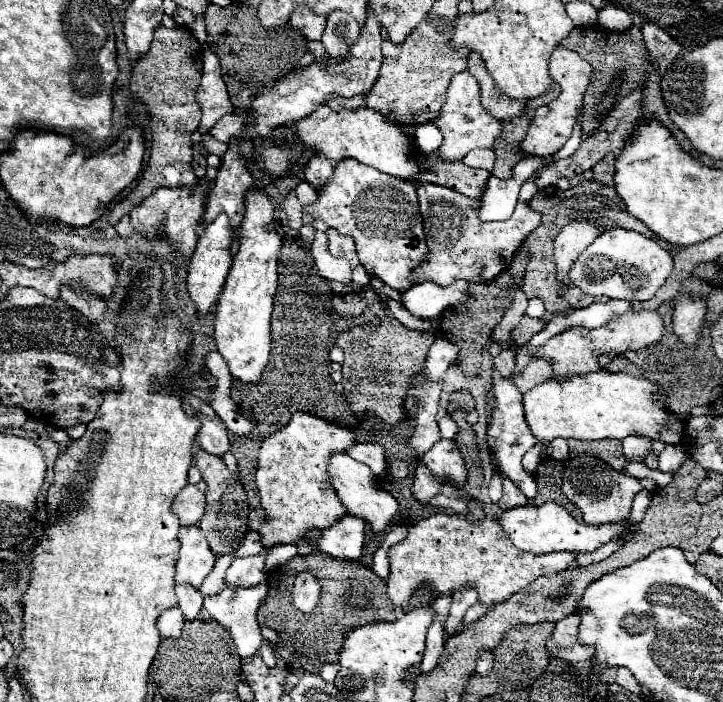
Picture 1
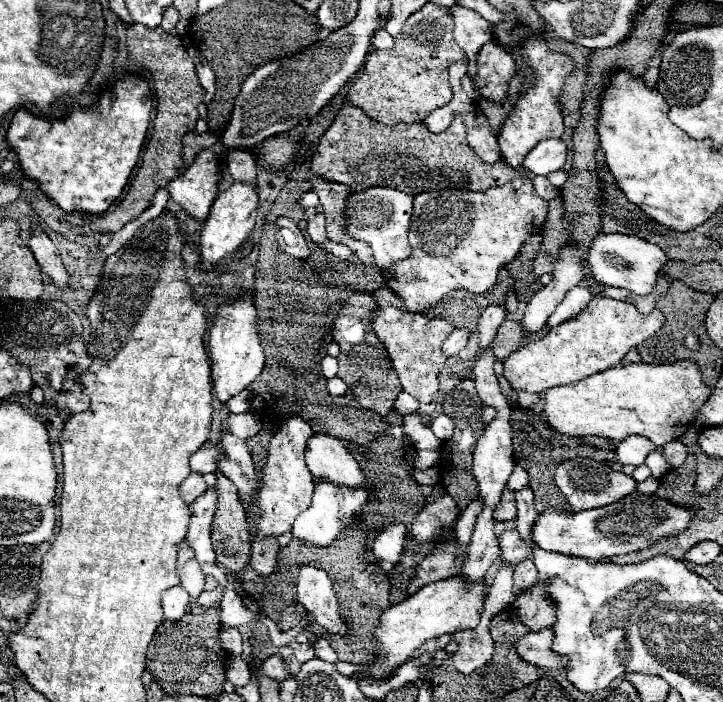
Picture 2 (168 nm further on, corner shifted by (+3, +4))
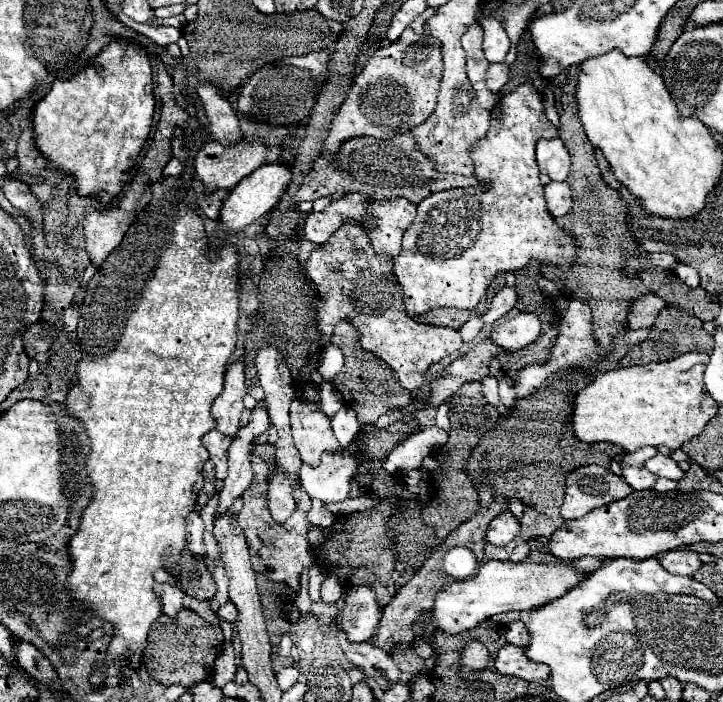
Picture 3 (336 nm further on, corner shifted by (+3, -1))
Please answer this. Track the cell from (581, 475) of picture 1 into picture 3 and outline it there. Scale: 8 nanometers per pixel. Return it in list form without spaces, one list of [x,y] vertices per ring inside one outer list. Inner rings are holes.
[[[582,465],[566,477],[566,497],[560,507],[564,519],[580,519],[588,511],[628,497],[632,487],[612,471],[598,465]]]

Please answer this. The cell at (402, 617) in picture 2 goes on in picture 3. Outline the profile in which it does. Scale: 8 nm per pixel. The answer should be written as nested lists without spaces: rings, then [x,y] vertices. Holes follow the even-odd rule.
[[[530,559],[522,563],[510,561],[488,561],[482,563],[478,573],[466,581],[452,581],[440,589],[434,601],[434,609],[428,613],[428,623],[434,631],[442,631],[448,635],[458,635],[462,631],[474,629],[484,619],[490,619],[496,613],[506,613],[512,609],[532,609],[544,605],[568,589],[572,589],[584,573],[574,571],[568,565],[548,565],[548,563],[534,563]]]

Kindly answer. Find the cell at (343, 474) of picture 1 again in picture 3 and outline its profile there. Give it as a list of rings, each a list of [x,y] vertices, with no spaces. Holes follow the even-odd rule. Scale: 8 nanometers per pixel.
[[[304,389],[302,399],[292,401],[290,423],[296,449],[300,451],[300,457],[306,465],[320,465],[320,457],[324,451],[342,451],[330,427],[330,419],[320,409],[320,395],[316,389]]]

